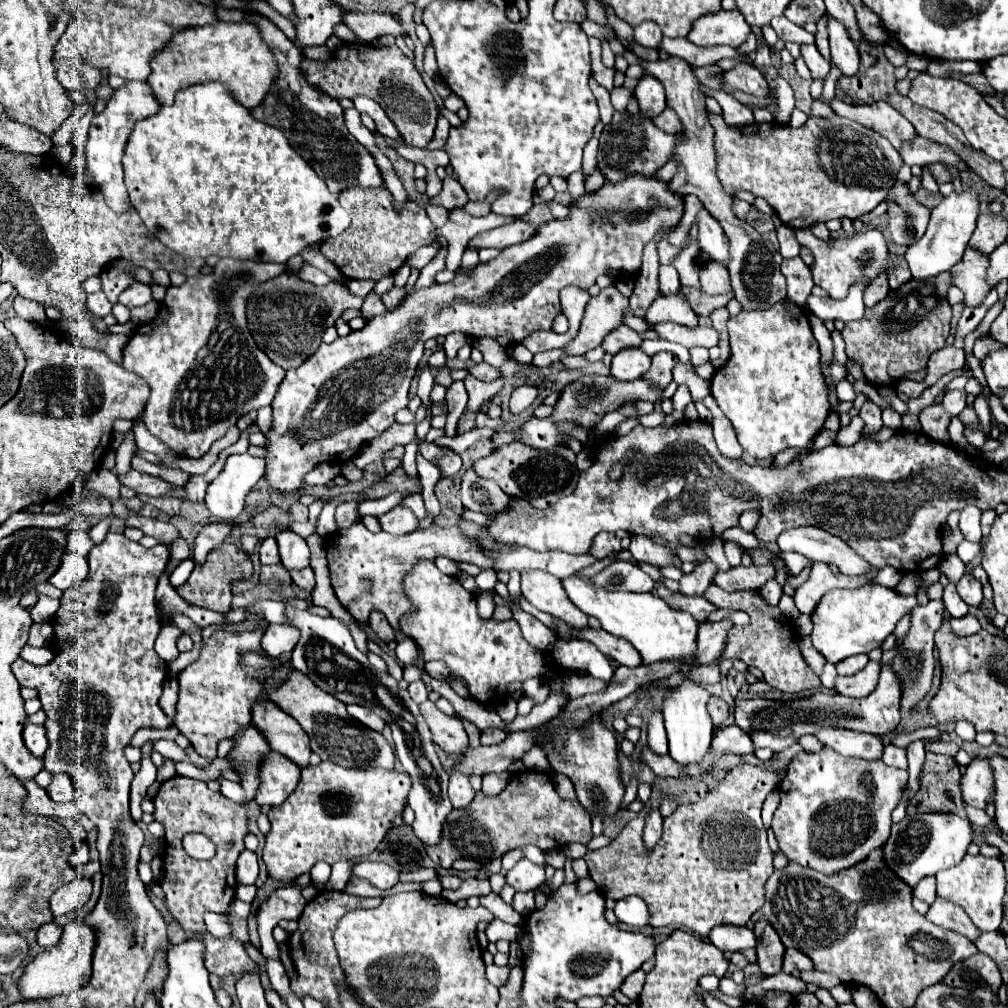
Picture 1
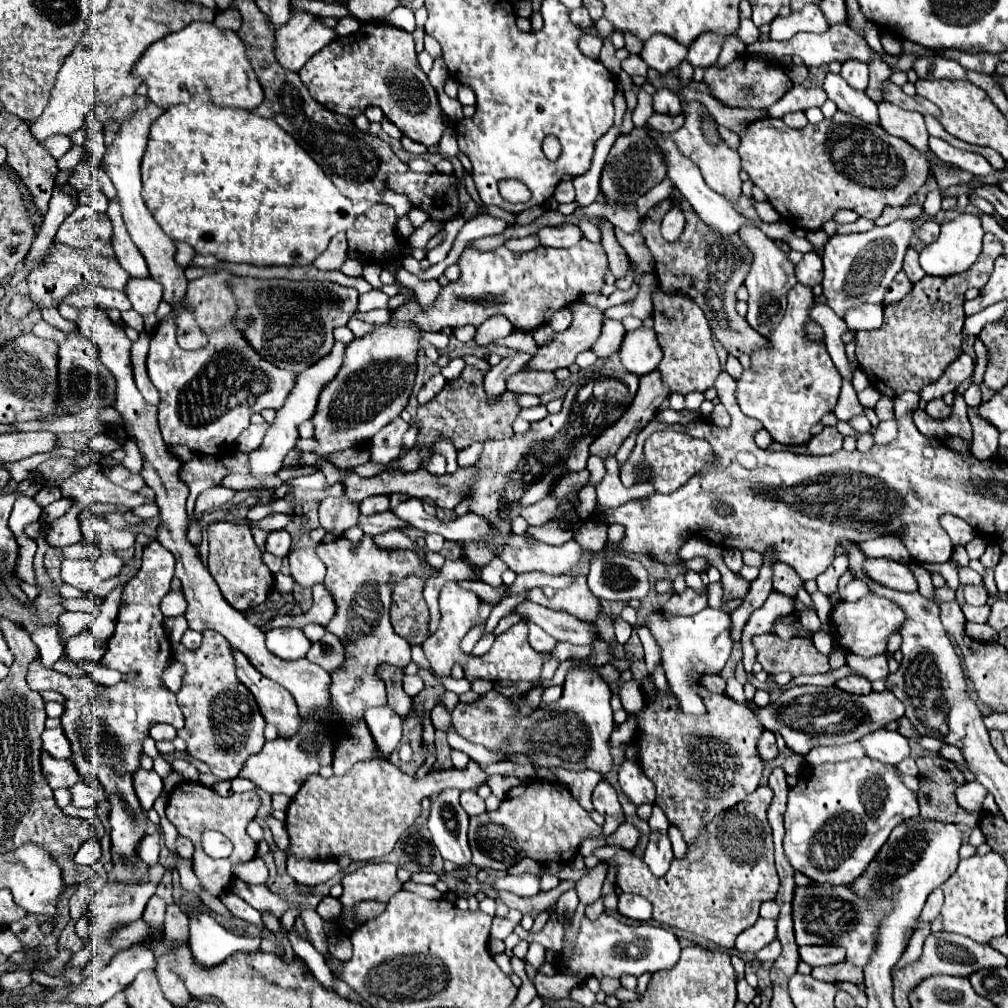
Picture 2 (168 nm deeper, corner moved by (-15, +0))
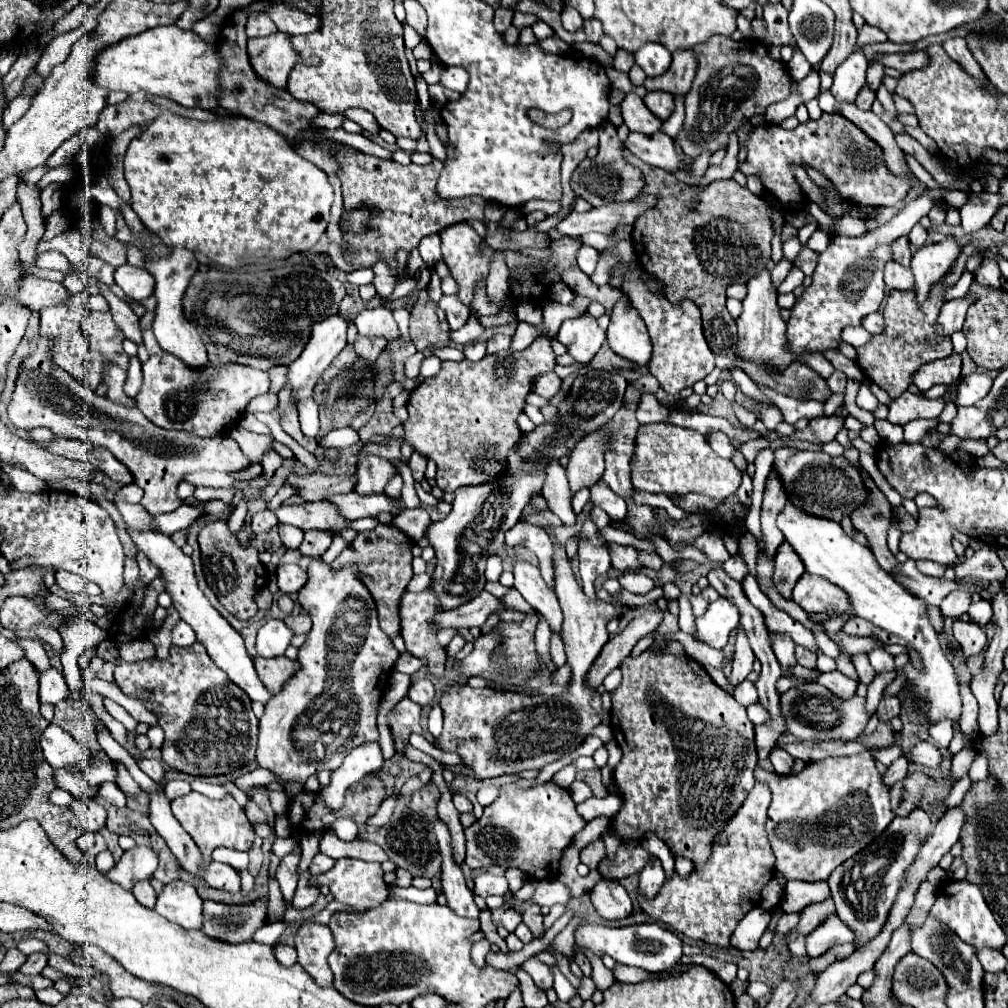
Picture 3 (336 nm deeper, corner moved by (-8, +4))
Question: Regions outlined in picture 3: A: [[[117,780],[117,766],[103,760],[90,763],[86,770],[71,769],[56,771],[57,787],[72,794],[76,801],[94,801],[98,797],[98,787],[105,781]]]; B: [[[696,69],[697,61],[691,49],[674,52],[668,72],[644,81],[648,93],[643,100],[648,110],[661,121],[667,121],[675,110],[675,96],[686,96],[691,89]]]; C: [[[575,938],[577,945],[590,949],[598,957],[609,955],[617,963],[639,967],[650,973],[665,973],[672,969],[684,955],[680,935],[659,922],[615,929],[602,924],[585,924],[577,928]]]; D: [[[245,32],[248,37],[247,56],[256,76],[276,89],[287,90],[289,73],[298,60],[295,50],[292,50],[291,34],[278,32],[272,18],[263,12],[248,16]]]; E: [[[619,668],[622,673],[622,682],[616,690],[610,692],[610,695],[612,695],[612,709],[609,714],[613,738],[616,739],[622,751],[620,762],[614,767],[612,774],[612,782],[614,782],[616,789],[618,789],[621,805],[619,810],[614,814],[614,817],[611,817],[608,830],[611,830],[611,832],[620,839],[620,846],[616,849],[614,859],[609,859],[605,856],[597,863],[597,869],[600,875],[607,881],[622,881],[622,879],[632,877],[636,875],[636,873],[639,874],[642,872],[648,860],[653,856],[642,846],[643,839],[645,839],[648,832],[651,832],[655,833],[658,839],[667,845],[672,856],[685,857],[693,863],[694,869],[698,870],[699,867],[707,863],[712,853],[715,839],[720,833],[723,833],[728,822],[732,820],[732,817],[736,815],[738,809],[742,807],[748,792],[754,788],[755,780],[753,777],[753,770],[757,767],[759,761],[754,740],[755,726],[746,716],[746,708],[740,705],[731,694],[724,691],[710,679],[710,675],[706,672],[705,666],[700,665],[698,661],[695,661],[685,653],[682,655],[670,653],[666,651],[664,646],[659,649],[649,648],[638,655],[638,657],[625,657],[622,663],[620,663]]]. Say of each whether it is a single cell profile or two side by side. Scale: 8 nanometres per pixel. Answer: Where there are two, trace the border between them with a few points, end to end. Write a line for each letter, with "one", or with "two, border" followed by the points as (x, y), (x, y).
A: one
B: two, border (648, 92), (650, 90), (663, 90), (674, 96)
C: one
D: two, border (277, 32), (266, 36), (248, 38)
E: one

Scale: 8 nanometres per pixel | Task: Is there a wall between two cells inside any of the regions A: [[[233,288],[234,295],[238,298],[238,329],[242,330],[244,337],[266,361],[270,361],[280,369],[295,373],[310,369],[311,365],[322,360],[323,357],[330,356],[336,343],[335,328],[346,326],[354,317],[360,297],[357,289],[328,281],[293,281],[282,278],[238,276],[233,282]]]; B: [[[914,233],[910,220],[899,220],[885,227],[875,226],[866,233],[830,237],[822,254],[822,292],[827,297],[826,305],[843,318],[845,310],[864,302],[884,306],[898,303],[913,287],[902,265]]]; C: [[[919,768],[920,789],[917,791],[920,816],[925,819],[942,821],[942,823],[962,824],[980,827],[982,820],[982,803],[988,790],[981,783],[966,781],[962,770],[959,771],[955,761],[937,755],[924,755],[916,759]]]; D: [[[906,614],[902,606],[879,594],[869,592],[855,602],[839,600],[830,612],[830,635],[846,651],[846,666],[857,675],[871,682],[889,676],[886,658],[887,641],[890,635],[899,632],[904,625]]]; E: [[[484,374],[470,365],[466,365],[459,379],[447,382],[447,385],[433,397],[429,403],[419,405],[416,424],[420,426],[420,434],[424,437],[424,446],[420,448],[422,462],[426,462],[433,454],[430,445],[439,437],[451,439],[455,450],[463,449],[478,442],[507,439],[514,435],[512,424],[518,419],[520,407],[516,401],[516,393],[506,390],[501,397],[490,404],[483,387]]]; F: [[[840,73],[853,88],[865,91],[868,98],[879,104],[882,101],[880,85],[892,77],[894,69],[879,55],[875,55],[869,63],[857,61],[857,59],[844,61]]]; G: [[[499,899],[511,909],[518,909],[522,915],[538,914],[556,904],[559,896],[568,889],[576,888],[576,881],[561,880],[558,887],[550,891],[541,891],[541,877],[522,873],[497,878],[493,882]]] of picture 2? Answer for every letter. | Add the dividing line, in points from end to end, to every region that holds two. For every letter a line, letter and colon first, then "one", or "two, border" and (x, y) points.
A: one
B: two, border (902, 270), (888, 284), (883, 293), (882, 303)
C: two, border (966, 782), (956, 789), (956, 800), (968, 811), (981, 810)
D: two, border (847, 653), (851, 652), (861, 656), (885, 655)
E: one
F: two, border (868, 63), (868, 80), (865, 90)
G: two, border (497, 890), (506, 890), (526, 897), (541, 892)

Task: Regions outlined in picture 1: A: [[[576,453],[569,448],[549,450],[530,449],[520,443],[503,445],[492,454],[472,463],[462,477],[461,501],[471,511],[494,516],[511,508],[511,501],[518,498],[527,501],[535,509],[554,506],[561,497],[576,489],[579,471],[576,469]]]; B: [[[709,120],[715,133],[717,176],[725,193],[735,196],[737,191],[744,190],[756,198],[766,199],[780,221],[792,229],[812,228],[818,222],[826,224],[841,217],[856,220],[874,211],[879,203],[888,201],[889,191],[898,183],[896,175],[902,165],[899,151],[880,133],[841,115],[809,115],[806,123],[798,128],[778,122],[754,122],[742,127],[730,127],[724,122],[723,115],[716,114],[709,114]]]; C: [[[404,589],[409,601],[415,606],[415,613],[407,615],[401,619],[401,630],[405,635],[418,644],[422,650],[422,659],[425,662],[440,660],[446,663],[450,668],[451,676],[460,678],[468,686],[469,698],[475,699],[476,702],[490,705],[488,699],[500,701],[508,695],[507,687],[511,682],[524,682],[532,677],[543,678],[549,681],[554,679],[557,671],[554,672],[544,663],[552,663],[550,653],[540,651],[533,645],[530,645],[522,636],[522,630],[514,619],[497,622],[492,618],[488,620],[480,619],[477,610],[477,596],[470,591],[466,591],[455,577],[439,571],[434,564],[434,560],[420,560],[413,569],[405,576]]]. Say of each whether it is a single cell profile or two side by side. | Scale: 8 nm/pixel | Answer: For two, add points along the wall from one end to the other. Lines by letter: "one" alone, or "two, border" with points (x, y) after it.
A: two, border (470, 468), (479, 476), (493, 480), (508, 495), (514, 498)
B: one
C: one

